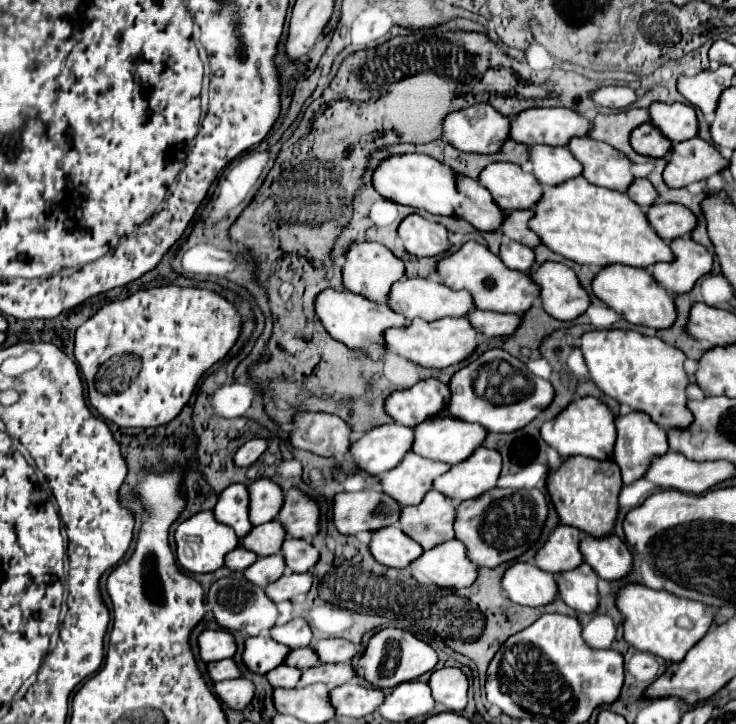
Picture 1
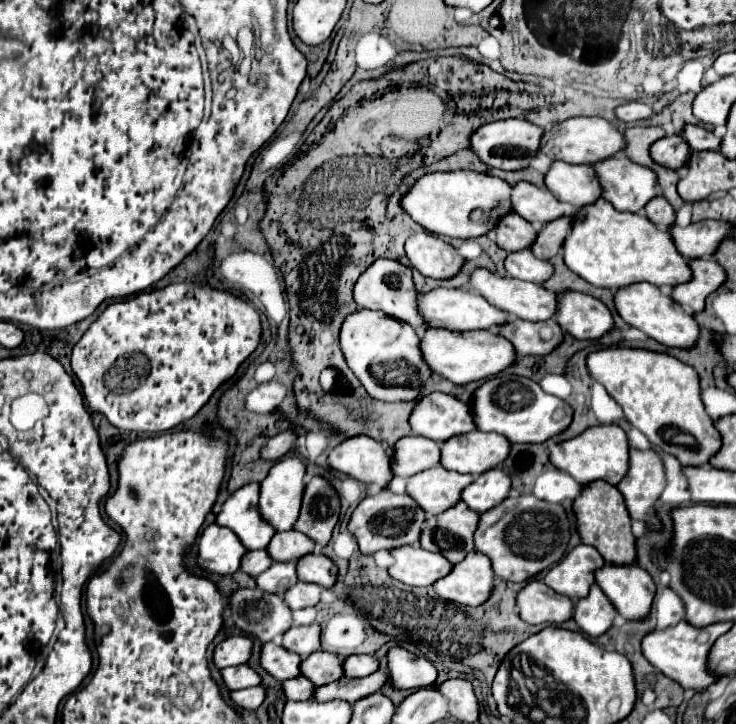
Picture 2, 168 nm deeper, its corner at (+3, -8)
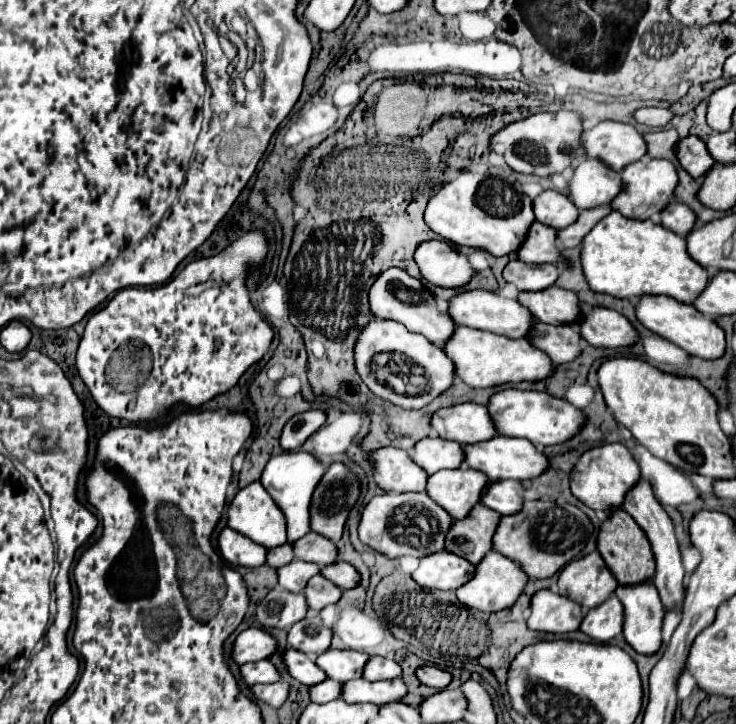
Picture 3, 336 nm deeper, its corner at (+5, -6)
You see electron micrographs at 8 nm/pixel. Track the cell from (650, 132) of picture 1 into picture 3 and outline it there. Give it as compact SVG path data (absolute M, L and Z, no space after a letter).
M689 136L683 138L677 144L677 158L681 162L681 166L693 176L693 178L701 178L703 174L707 174L707 170L711 170L711 166L715 164L715 160L711 158L705 142L697 136Z

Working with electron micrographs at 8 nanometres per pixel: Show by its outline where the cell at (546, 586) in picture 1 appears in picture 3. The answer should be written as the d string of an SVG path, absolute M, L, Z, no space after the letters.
M539 590L531 600L531 618L527 620L527 626L539 632L565 634L577 630L581 620L583 608L577 602L551 590Z

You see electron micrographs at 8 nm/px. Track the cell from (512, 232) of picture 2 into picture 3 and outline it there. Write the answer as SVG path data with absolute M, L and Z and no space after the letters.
M535 222L519 250L519 260L527 264L557 264L567 266L567 258L563 258L561 250L557 248L555 228L543 226L541 222Z

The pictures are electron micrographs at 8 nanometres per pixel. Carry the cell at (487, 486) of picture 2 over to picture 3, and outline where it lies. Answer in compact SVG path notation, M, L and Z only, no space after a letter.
M501 480L487 486L481 502L499 514L517 514L523 510L523 484L517 480Z

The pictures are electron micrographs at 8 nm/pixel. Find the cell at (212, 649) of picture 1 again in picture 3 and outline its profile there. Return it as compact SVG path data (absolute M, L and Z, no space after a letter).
M263 628L243 630L233 644L233 660L237 664L259 662L277 652L277 640Z

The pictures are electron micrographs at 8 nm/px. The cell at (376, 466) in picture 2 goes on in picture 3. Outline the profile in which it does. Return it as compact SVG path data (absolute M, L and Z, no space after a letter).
M381 448L373 452L371 462L379 488L387 492L425 492L429 474L405 450Z

